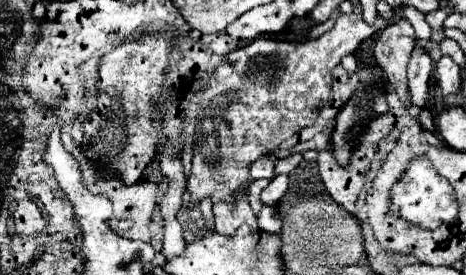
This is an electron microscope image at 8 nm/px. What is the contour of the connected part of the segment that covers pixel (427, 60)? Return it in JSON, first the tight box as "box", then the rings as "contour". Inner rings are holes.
{"box":[408,46,432,108],"contour":[[[416,46],[408,64],[408,92],[410,102],[418,108],[424,108],[430,102],[430,76],[432,58],[420,46]]]}

